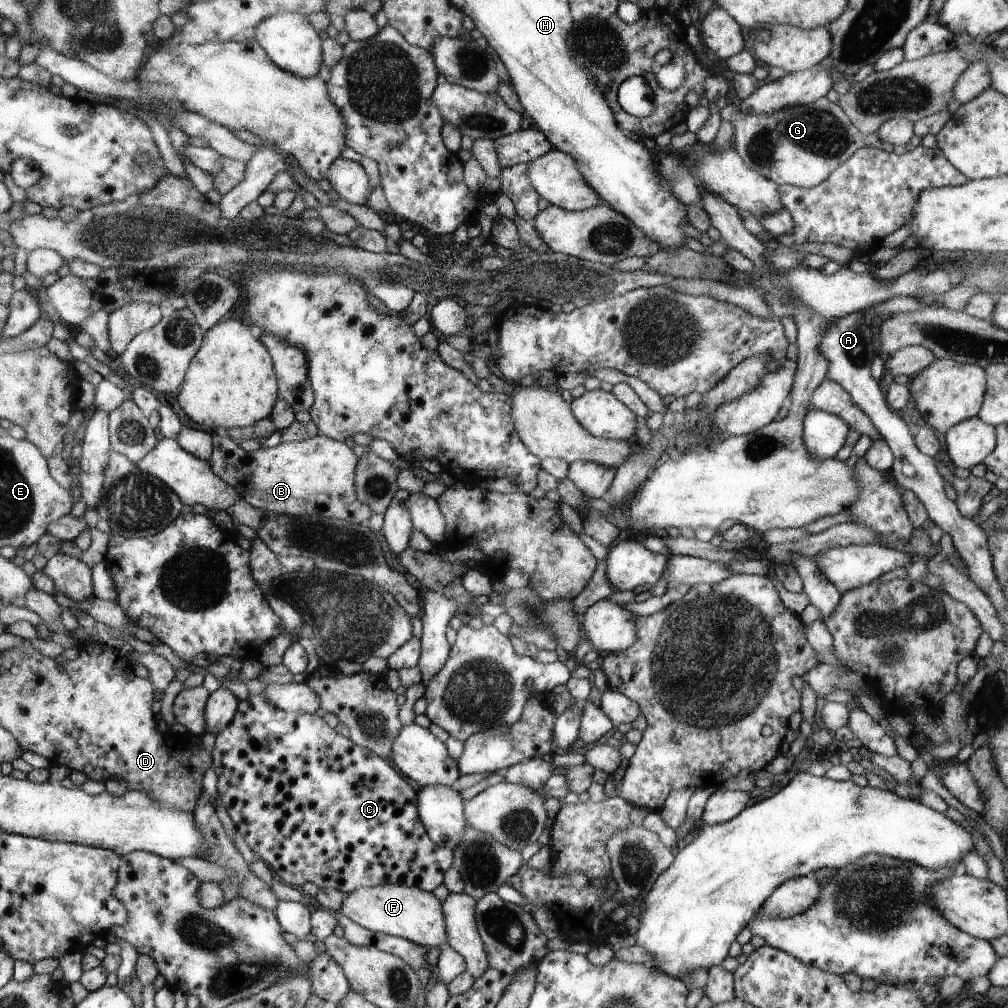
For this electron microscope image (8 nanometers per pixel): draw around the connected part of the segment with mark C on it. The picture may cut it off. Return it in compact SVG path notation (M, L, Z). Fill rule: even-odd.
M263 694L248 695L238 701L237 711L232 722L217 734L212 750L214 772L217 776L217 792L220 792L222 806L226 808L235 830L244 838L244 842L254 850L273 872L274 878L288 886L302 888L306 882L313 882L319 889L334 889L345 895L360 887L371 887L383 884L420 887L422 890L433 892L446 879L446 872L454 866L454 850L436 843L426 831L419 819L418 799L416 790L400 776L390 761L384 760L369 750L356 746L346 736L334 732L318 714L300 714L294 716L292 711L285 711L264 698Z

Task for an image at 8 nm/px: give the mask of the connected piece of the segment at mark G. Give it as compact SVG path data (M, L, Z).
M827 97L810 105L789 107L773 115L745 115L738 105L727 104L720 110L720 115L733 126L732 148L739 153L744 164L779 186L796 185L807 189L818 186L862 147L880 146L876 133L861 134L859 127L850 122L846 111L838 103L832 104Z

